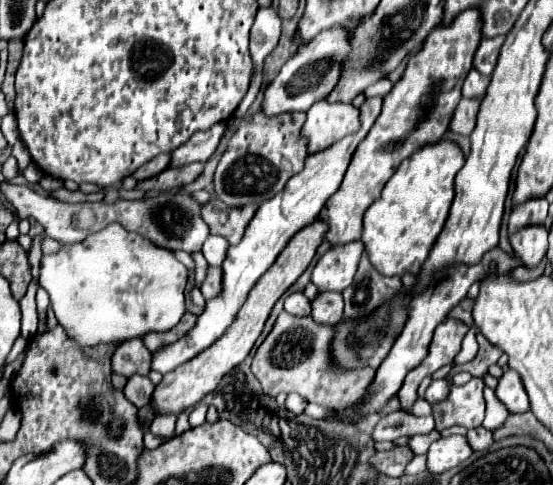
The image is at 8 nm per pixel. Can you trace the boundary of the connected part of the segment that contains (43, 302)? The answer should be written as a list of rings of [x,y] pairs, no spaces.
[[[41,287],[38,289],[36,293],[36,305],[37,305],[37,313],[39,319],[36,335],[40,335],[43,333],[45,329],[47,310],[50,305],[48,293]]]

